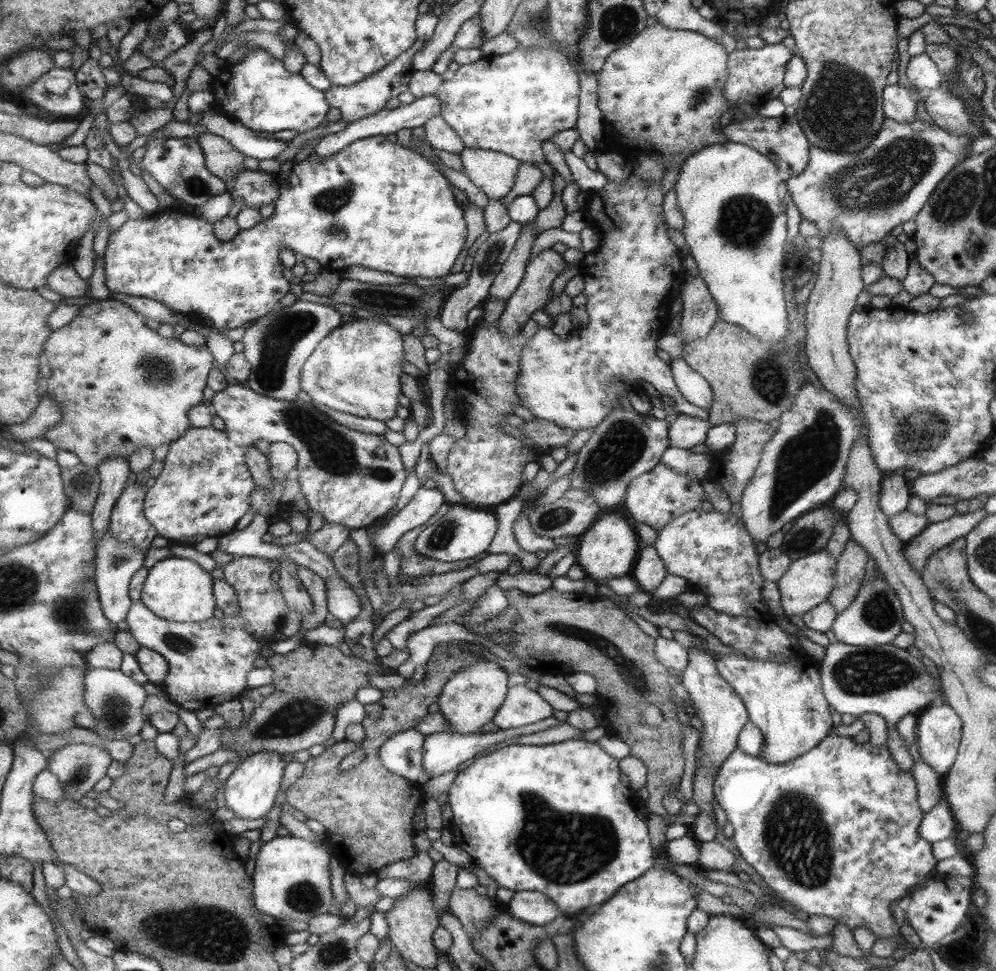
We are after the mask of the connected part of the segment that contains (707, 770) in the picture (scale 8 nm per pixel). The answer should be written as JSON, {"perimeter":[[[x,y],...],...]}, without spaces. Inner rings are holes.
{"perimeter":[[[692,645],[687,649],[687,664],[683,669],[681,676],[681,685],[687,693],[687,698],[690,706],[694,710],[694,714],[701,722],[701,748],[703,748],[703,755],[701,755],[701,763],[694,768],[692,774],[692,790],[690,802],[695,804],[699,809],[696,814],[694,825],[692,826],[691,836],[700,844],[703,842],[711,842],[717,834],[717,828],[713,822],[713,778],[721,766],[721,762],[727,759],[727,756],[733,752],[736,746],[737,734],[743,728],[743,724],[747,722],[747,710],[743,705],[738,694],[734,688],[722,678],[719,674],[717,666],[713,664],[711,656],[707,656],[700,645]]]}

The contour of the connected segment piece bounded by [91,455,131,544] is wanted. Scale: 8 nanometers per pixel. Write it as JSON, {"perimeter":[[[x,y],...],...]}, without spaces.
{"perimeter":[[[115,455],[109,457],[99,465],[98,471],[102,478],[101,492],[97,499],[93,515],[93,527],[95,527],[95,539],[97,544],[109,531],[113,518],[113,509],[119,497],[123,495],[123,489],[131,478],[130,459]]]}

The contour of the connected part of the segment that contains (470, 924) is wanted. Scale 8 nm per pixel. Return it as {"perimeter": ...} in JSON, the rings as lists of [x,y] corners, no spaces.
{"perimeter":[[[457,886],[451,890],[446,910],[459,920],[467,935],[479,932],[495,918],[489,898],[477,895],[474,889],[459,890]]]}

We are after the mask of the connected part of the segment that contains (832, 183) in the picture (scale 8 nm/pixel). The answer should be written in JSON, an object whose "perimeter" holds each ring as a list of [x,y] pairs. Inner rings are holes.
{"perimeter":[[[885,117],[885,119],[883,119],[882,129],[878,131],[874,141],[872,141],[864,150],[855,154],[831,152],[816,148],[810,144],[808,151],[809,160],[807,160],[805,168],[803,168],[797,176],[787,176],[787,192],[790,200],[793,202],[793,205],[801,214],[801,218],[815,223],[815,226],[818,229],[818,236],[820,238],[827,237],[827,233],[829,233],[831,229],[839,229],[839,231],[843,231],[843,235],[849,239],[849,242],[855,246],[855,249],[859,250],[865,247],[865,245],[880,242],[883,237],[889,234],[889,230],[891,230],[891,228],[895,228],[897,224],[914,221],[917,215],[922,211],[923,206],[926,205],[926,202],[928,198],[930,198],[930,194],[935,189],[935,186],[938,186],[938,182],[941,181],[951,169],[953,169],[953,166],[955,166],[957,162],[961,162],[961,160],[965,159],[965,153],[974,138],[974,136],[952,136],[952,134],[948,134],[947,130],[940,128],[935,123],[929,125],[915,119],[915,121],[911,121],[911,123],[903,124]]]}

